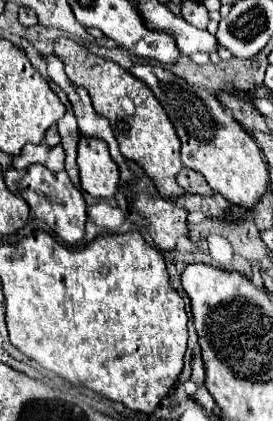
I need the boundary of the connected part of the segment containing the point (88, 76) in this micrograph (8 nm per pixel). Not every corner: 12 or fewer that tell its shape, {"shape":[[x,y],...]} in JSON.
{"shape":[[71,38],[53,54],[161,196],[179,136],[149,86]]}

